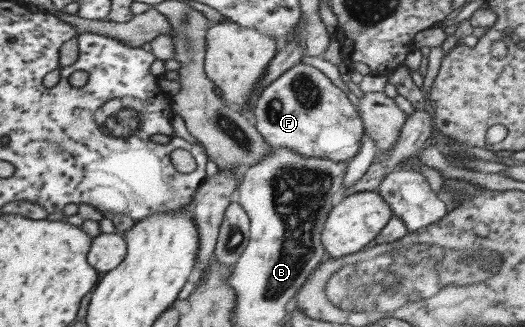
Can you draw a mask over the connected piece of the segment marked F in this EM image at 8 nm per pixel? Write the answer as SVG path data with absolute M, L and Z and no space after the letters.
M301 61L273 79L251 108L253 125L269 148L283 146L303 157L347 161L356 156L364 126L355 106L323 71Z

